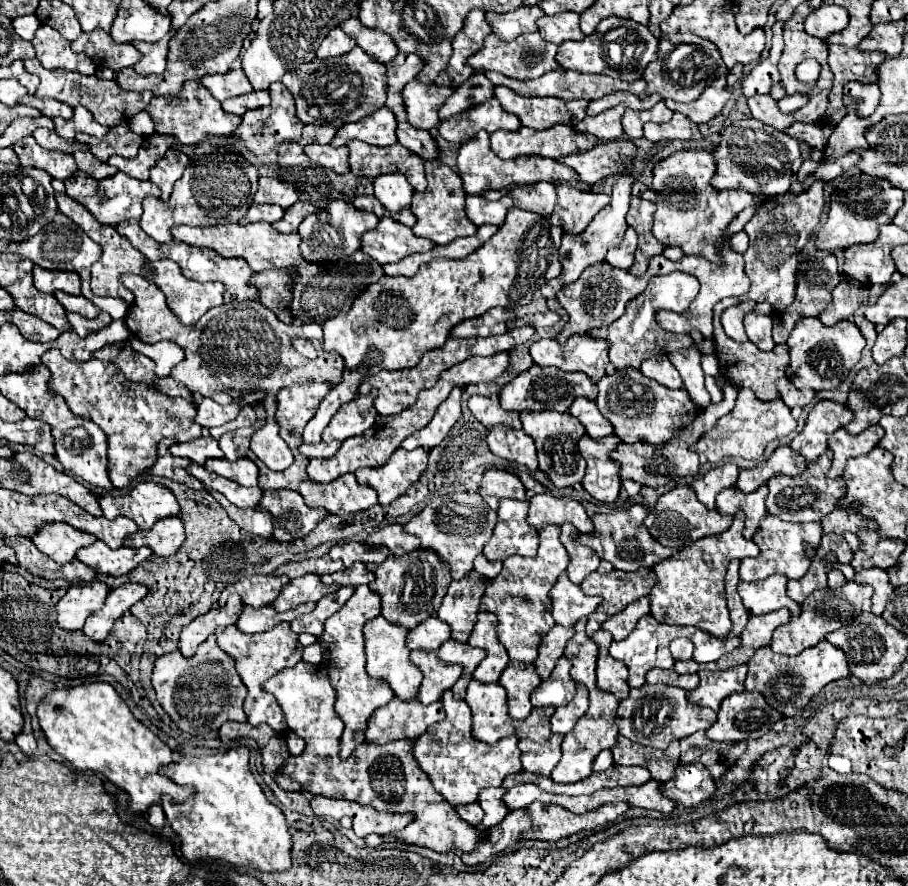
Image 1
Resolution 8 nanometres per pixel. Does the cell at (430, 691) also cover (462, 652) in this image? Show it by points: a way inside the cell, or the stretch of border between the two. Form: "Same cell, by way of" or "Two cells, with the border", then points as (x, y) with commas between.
Two cells, with the border (436, 652), (436, 656), (446, 662), (446, 664), (462, 665), (462, 675), (451, 690)

